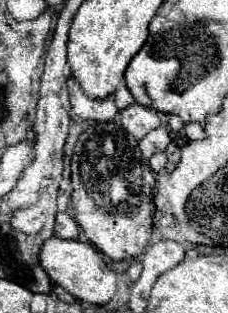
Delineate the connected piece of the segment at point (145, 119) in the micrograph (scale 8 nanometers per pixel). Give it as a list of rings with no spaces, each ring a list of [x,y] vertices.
[[[129,105],[121,111],[121,125],[127,129],[127,133],[131,133],[139,141],[151,129],[159,127],[161,121],[153,109],[141,105]]]

